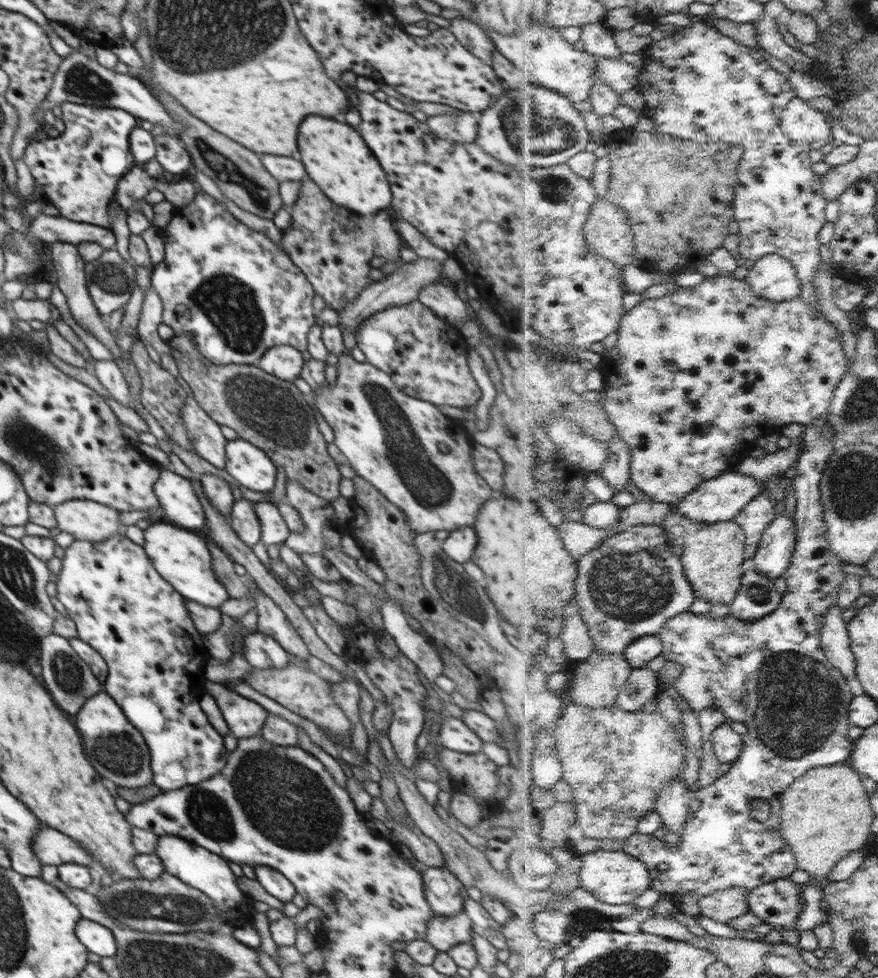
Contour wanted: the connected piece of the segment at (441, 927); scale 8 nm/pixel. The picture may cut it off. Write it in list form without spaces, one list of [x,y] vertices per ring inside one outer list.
[[[464,911],[458,916],[435,916],[428,921],[424,941],[429,942],[439,952],[447,952],[457,944],[469,942],[473,929],[472,920]]]

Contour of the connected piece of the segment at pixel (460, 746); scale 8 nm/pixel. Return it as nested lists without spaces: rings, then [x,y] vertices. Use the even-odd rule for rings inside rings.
[[[448,717],[440,727],[439,736],[443,748],[468,754],[485,751],[485,742],[462,719]]]

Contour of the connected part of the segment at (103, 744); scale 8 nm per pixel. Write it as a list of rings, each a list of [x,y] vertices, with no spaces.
[[[104,690],[88,698],[82,705],[82,710],[76,714],[76,728],[82,736],[86,758],[92,762],[94,768],[98,766],[98,774],[102,774],[102,778],[124,788],[140,788],[153,784],[151,752],[145,738],[127,719],[121,706]]]

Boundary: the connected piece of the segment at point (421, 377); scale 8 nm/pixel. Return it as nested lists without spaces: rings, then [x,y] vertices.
[[[419,301],[372,314],[360,324],[355,336],[357,347],[366,355],[366,363],[382,370],[404,394],[436,406],[448,404],[470,409],[483,406],[480,387],[462,350],[464,346],[454,346],[458,330]]]

